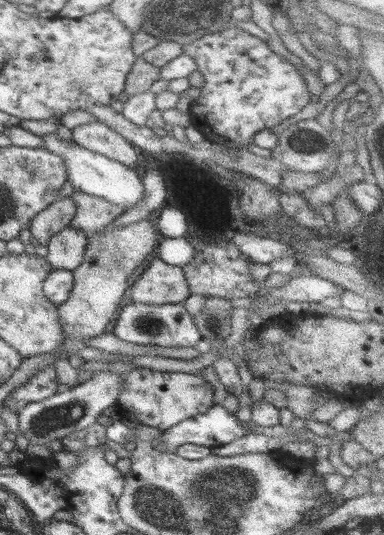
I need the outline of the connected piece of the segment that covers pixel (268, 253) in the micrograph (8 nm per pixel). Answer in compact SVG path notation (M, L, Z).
M235 233L233 244L245 257L253 263L269 264L288 255L289 245L285 241L274 241L268 237L256 237L250 233Z

